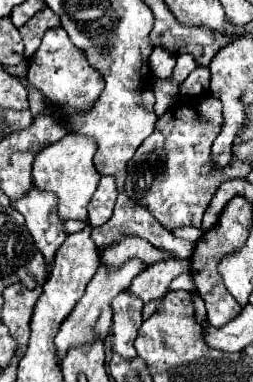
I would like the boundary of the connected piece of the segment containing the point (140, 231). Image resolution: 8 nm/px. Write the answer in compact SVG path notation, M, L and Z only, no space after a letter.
M120 193L110 223L92 229L92 239L98 249L104 249L112 245L114 239L118 239L120 235L128 235L128 233L150 241L158 249L178 253L180 259L190 259L192 249L194 249L192 241L174 237L150 215L148 209L134 205L124 193Z

